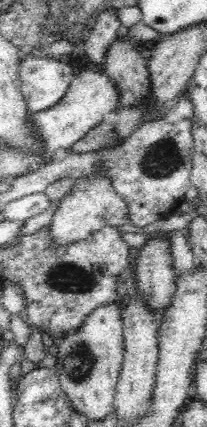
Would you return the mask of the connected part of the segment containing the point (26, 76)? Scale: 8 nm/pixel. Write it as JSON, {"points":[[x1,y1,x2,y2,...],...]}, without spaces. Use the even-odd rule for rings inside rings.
{"points":[[22,54,19,61,21,97,28,114,38,113,58,103,75,79,70,65,48,57]]}

